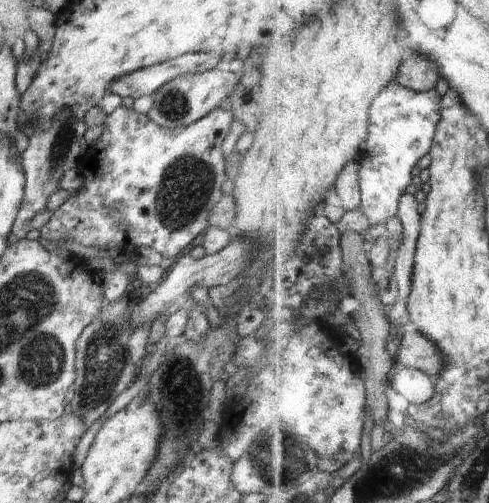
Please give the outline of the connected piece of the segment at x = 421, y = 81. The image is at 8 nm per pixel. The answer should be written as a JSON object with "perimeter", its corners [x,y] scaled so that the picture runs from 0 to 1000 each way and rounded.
{"perimeter":[[[847,107],[820,129],[820,143],[810,161],[820,171],[857,183],[875,183],[900,165],[904,153],[906,145],[894,121],[871,111],[863,113],[863,107]]]}

